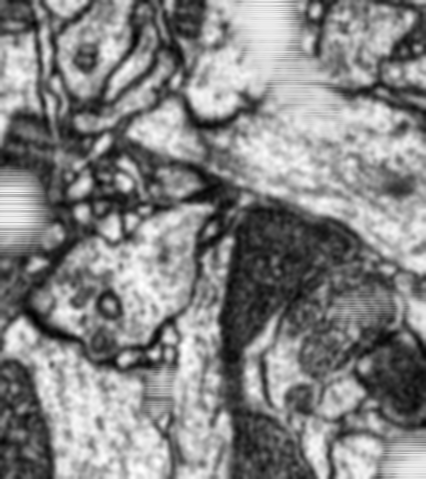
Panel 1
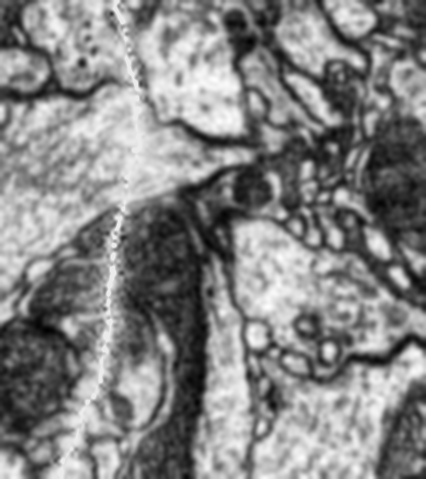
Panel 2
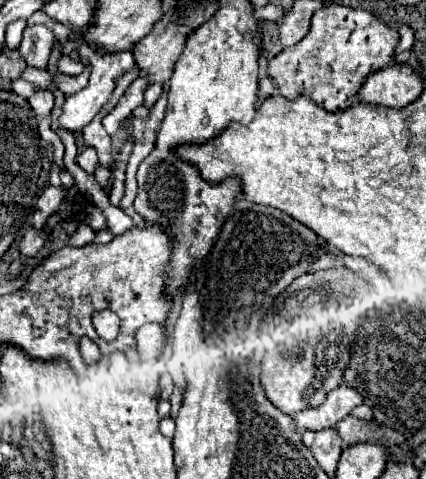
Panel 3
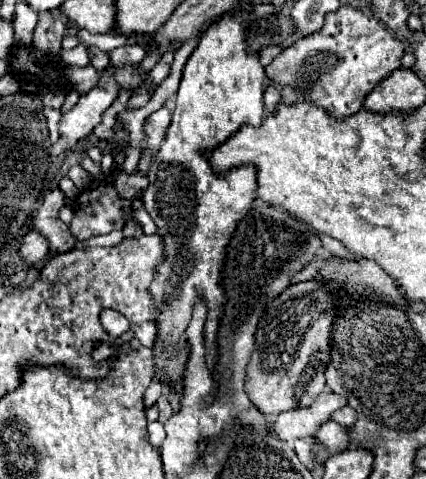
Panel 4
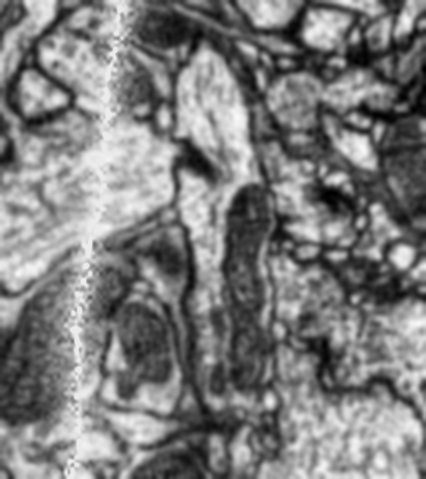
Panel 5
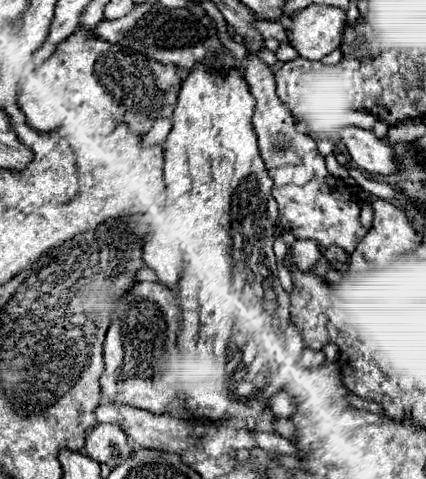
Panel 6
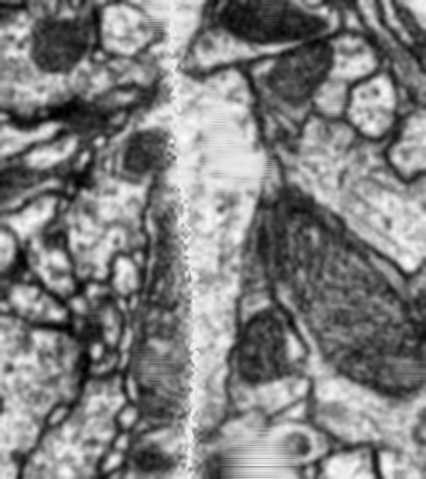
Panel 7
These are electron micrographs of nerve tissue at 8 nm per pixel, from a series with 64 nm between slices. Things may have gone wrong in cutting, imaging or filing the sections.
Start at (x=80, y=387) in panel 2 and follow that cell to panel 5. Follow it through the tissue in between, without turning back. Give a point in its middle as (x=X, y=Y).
(x=138, y=429)

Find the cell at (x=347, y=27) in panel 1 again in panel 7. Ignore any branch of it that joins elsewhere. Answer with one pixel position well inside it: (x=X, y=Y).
(x=318, y=78)

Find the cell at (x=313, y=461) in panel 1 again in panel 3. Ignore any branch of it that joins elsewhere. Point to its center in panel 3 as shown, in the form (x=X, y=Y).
(x=327, y=448)

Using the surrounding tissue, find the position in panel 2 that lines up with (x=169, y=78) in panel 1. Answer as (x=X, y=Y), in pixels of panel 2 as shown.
(x=257, y=90)

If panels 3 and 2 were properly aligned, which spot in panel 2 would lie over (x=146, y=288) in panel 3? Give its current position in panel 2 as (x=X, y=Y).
(x=267, y=287)

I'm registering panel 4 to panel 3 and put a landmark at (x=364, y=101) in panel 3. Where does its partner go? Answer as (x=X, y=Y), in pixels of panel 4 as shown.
(x=374, y=99)

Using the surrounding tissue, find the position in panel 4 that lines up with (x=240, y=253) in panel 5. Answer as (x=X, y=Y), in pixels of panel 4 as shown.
(x=180, y=244)

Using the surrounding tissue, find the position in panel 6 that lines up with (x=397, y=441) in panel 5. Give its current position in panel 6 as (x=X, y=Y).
(x=417, y=449)

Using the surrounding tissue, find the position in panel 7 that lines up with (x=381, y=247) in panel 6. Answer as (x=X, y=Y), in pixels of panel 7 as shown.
(x=48, y=244)

